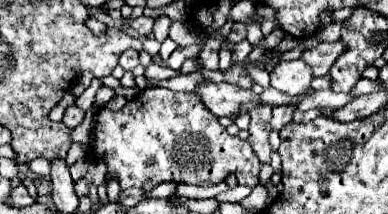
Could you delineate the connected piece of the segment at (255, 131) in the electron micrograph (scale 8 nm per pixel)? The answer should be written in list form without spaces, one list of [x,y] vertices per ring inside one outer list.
[[[262,107],[262,109],[252,109],[252,119],[250,119],[250,129],[248,129],[248,143],[252,145],[256,157],[260,159],[260,163],[270,163],[270,143],[268,143],[268,133],[272,129],[270,125],[270,111],[272,107]]]

